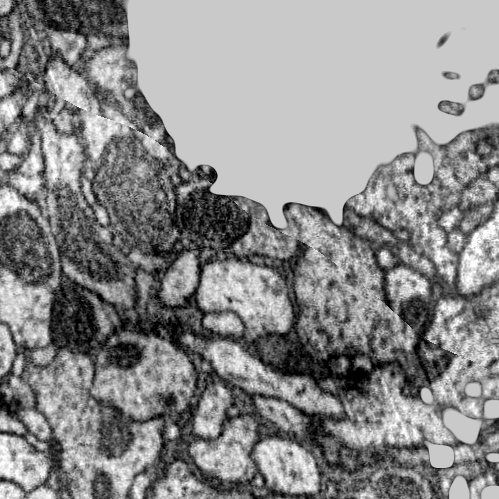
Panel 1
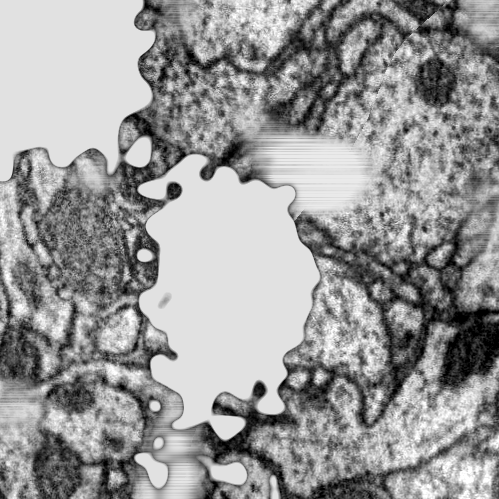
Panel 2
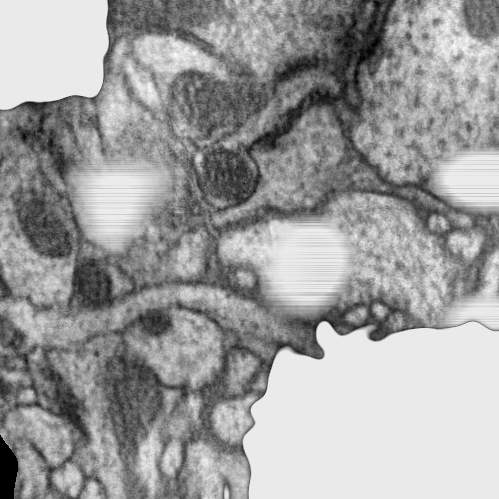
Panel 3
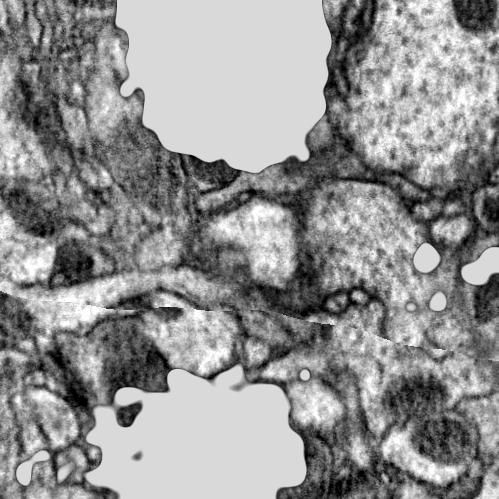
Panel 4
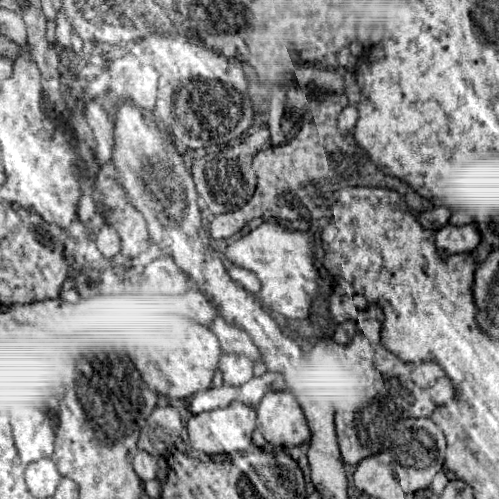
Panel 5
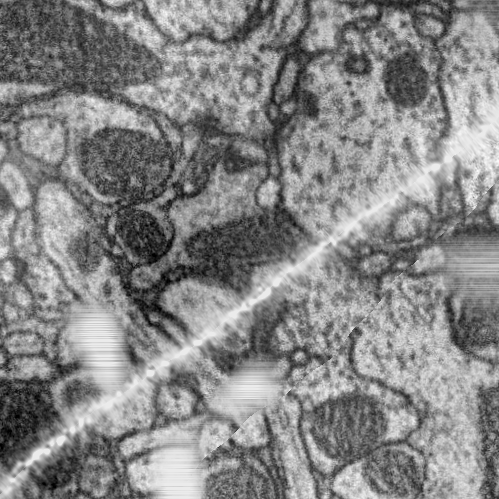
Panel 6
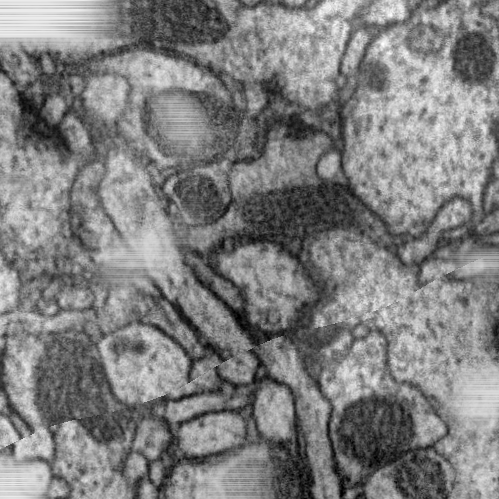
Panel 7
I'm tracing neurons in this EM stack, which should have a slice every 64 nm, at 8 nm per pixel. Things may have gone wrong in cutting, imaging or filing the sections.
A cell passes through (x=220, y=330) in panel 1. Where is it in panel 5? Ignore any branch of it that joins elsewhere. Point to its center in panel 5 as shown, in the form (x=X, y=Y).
(x=245, y=278)

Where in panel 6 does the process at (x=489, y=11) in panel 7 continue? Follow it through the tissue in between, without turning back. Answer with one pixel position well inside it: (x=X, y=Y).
(x=429, y=27)

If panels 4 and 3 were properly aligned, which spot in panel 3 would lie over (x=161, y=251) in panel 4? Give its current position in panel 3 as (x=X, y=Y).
(x=179, y=269)

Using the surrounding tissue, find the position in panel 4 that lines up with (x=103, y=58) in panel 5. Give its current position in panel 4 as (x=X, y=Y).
(x=85, y=39)

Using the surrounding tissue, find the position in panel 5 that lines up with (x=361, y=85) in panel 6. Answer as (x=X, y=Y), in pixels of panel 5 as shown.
(x=446, y=22)

